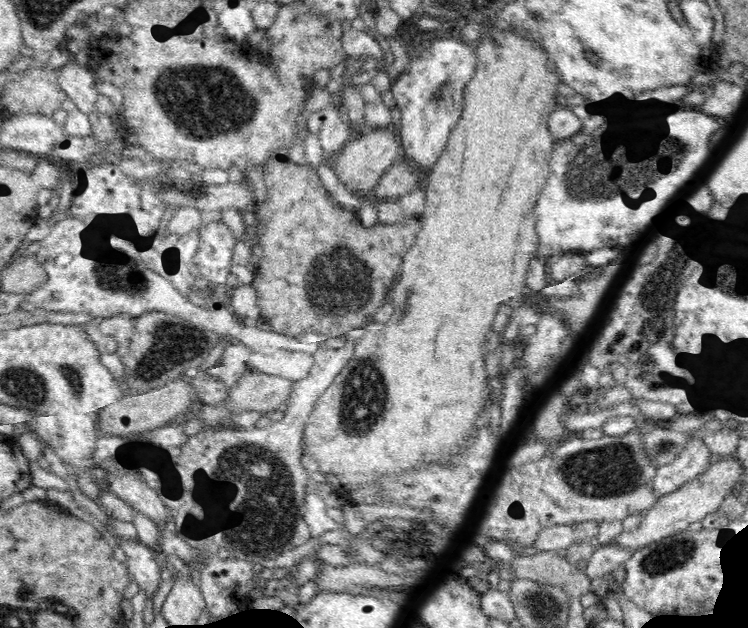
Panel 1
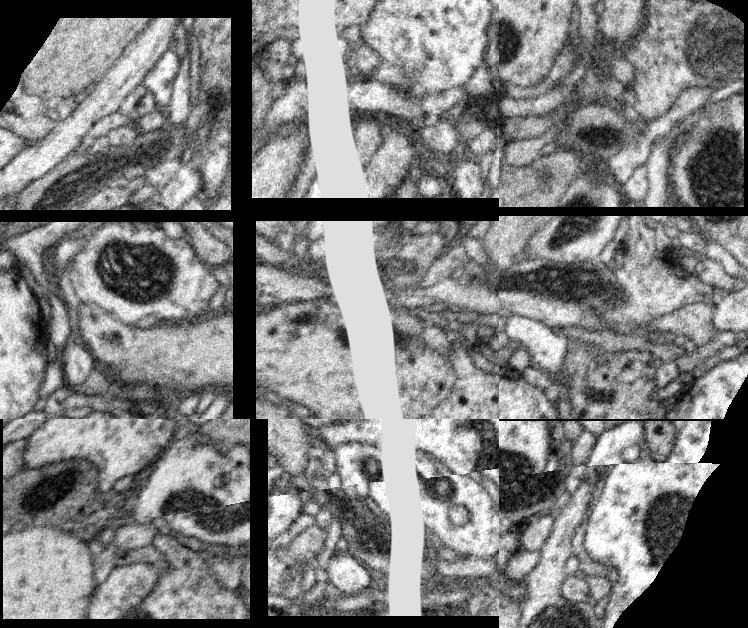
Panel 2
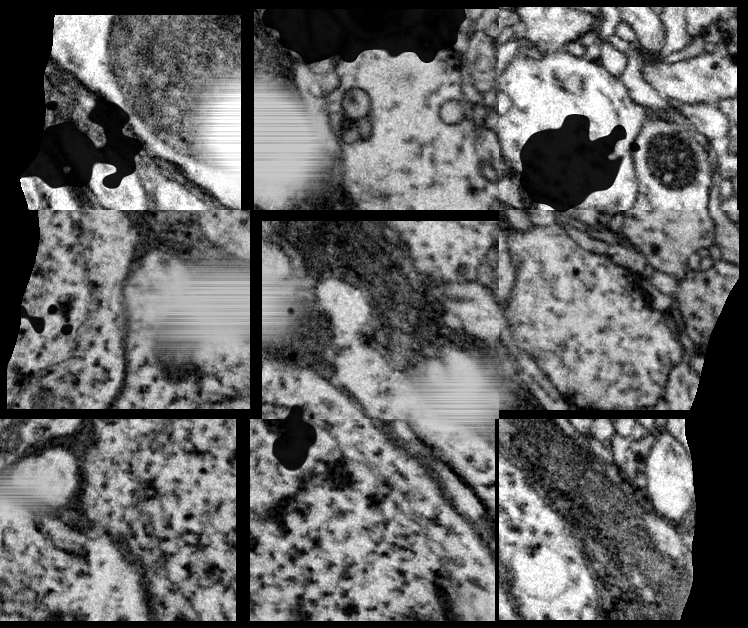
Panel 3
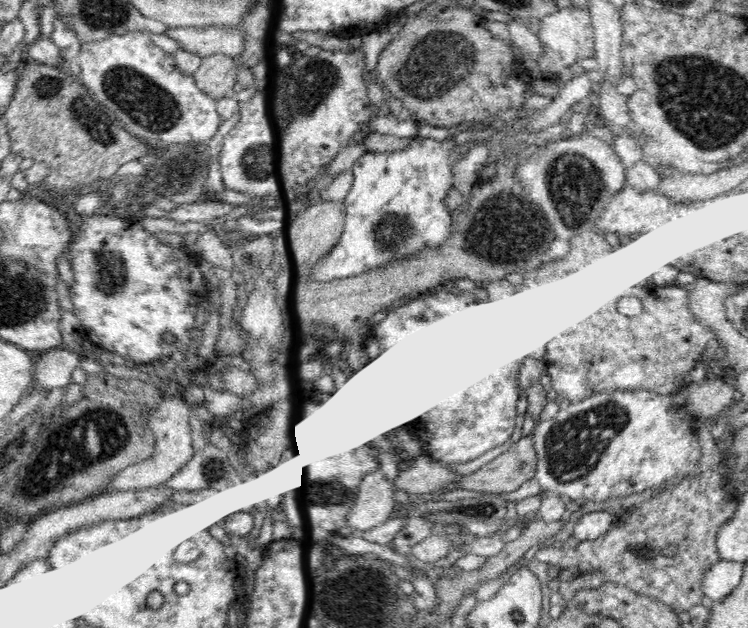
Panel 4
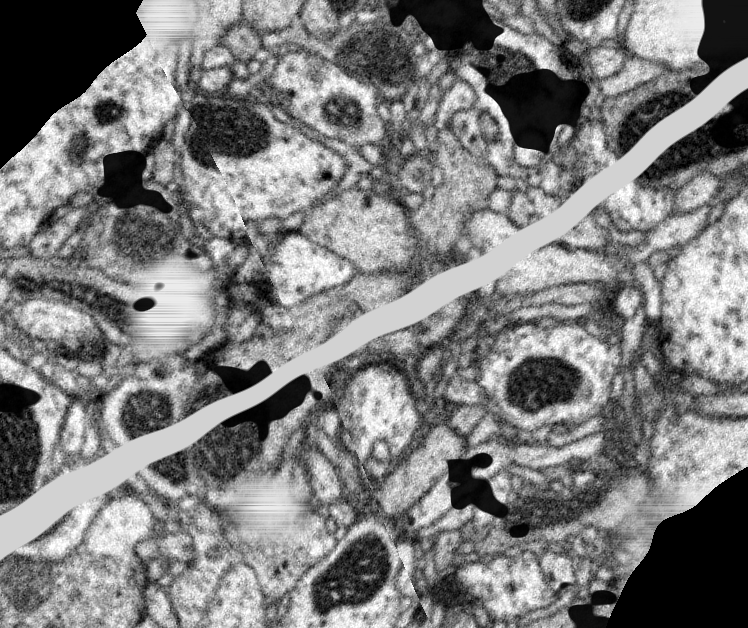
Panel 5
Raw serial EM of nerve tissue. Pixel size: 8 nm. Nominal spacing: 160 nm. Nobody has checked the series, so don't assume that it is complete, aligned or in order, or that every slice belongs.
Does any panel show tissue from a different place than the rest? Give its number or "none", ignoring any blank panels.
3

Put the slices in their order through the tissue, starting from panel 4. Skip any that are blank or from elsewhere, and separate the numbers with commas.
4, 5, 2, 1

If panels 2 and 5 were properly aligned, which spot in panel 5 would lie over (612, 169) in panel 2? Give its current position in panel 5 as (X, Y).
(122, 435)

